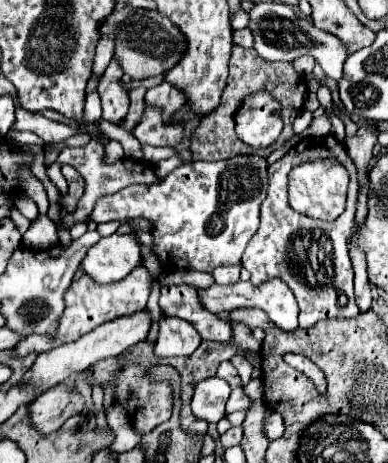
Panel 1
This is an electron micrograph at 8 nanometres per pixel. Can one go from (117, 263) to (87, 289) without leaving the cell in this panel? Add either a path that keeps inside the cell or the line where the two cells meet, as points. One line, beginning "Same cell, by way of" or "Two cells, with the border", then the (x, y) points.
Two cells, with the border (91, 277), (98, 284), (119, 282), (126, 279), (130, 272), (133, 272), (143, 263)

